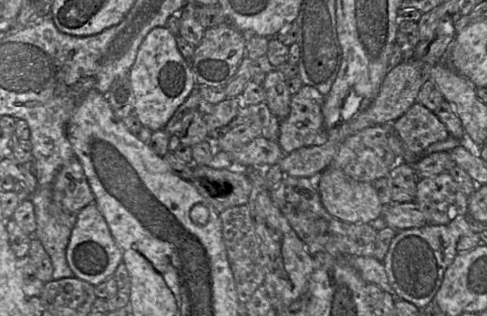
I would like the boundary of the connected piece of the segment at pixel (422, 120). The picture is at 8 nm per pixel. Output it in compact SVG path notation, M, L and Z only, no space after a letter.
M418 102L393 122L393 126L403 143L403 161L409 165L416 165L427 147L450 135L437 115Z

